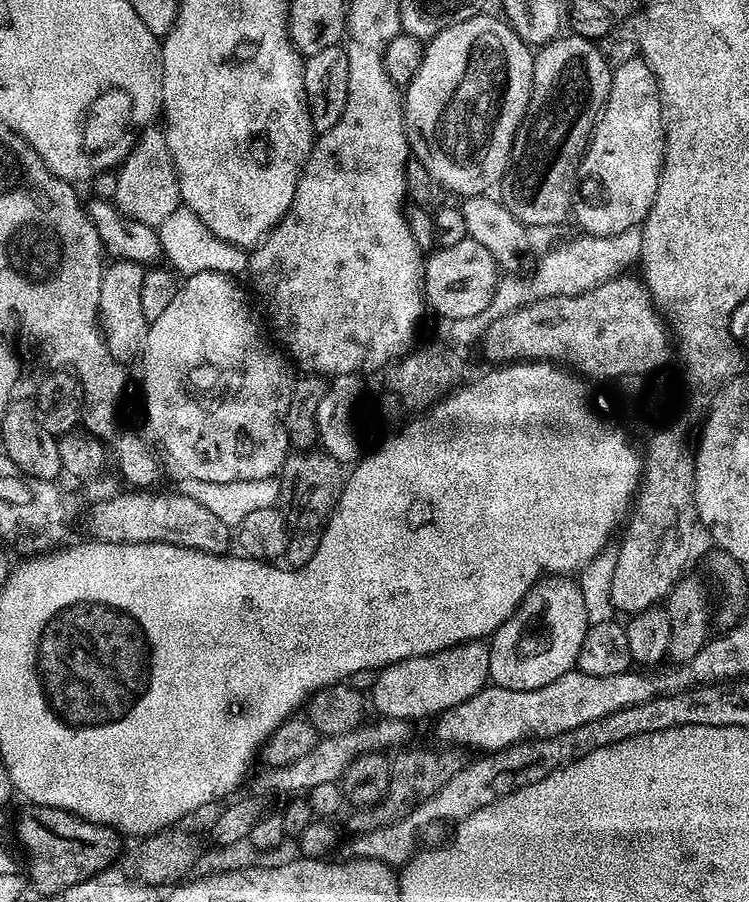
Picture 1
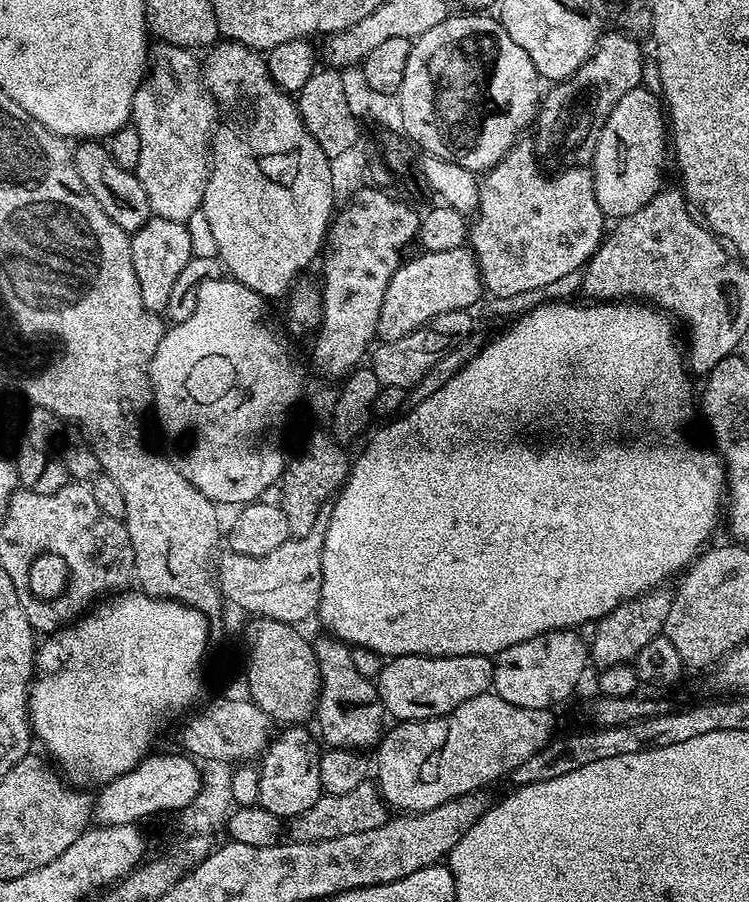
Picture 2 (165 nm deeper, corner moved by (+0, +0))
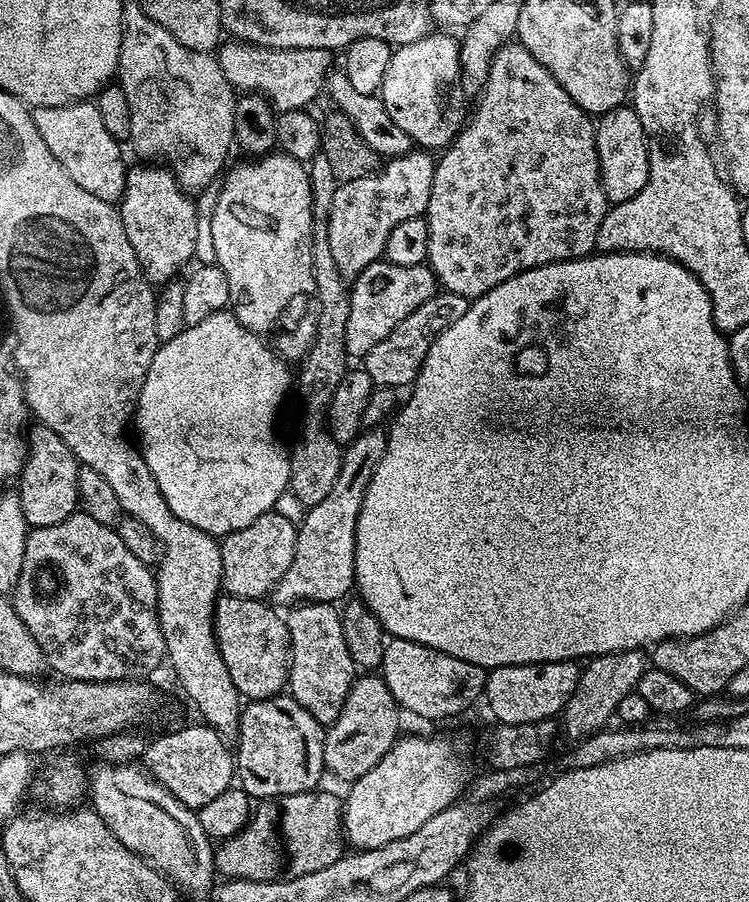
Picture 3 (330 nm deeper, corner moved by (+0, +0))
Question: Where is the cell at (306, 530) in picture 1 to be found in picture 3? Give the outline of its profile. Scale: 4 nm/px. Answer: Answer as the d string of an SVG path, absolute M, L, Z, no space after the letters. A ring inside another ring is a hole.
M317 154L308 168L308 181L312 191L312 277L314 278L314 335L311 344L299 361L300 400L304 403L304 425L300 428L300 437L296 445L290 448L288 465L290 478L288 488L298 498L305 509L318 506L326 494L338 482L340 473L341 445L336 443L328 432L328 407L330 398L334 398L334 390L338 382L350 370L350 357L346 350L346 318L350 318L349 285L346 278L338 270L338 262L334 262L334 254L330 251L328 241L328 215L330 206L334 206L334 194L338 181L334 178L334 170L330 170L330 162L322 154Z

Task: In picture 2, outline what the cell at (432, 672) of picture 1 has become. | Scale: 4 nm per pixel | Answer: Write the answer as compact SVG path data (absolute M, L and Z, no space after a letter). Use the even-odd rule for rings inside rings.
M398 656L389 659L375 681L384 711L393 721L429 720L435 716L445 716L454 711L462 702L478 698L492 688L493 661L486 656Z

